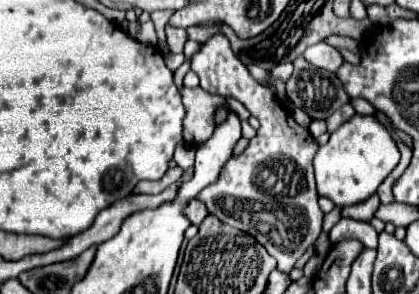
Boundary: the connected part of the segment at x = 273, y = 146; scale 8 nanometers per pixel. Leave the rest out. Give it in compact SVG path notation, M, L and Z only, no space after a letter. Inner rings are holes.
M214 34L202 44L202 48L190 58L190 70L198 74L200 86L206 92L238 98L248 108L248 112L260 120L258 136L250 140L248 148L240 156L228 160L218 182L204 188L198 200L206 202L208 212L222 218L222 222L244 230L250 236L256 236L266 252L276 258L278 270L288 274L294 268L296 260L306 252L306 248L316 242L322 230L324 212L318 206L319 196L312 172L312 160L318 146L310 132L296 124L296 120L290 116L290 110L286 110L276 100L272 90L258 84L250 76L248 68L238 62L224 34ZM246 202L260 202L264 206L264 212L274 212L278 226L254 228L254 216L244 212Z

